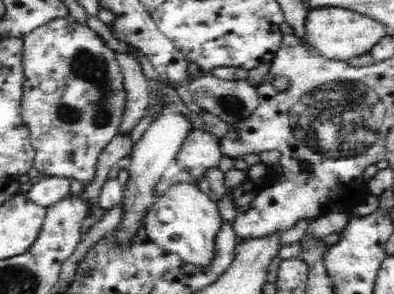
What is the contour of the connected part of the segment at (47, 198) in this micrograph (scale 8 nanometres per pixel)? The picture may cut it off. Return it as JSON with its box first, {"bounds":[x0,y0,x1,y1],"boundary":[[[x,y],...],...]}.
{"bounds":[27,176,72,209],"boundary":[[[54,176],[37,179],[27,191],[27,199],[47,209],[70,194],[72,181],[71,178]]]}

